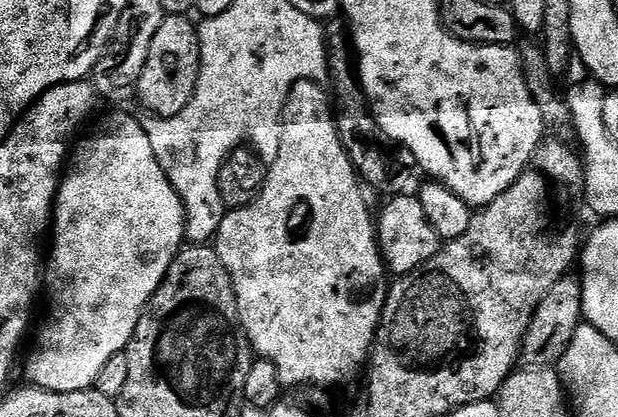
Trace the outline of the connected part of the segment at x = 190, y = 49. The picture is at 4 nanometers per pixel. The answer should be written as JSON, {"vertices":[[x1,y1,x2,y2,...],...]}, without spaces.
{"vertices":[[169,16,157,28,153,44,149,44,149,60,145,60,145,72,137,91,138,101,143,101,143,110,161,118,177,116,185,104,195,94,195,85,199,75,199,31,196,23,187,16]]}

